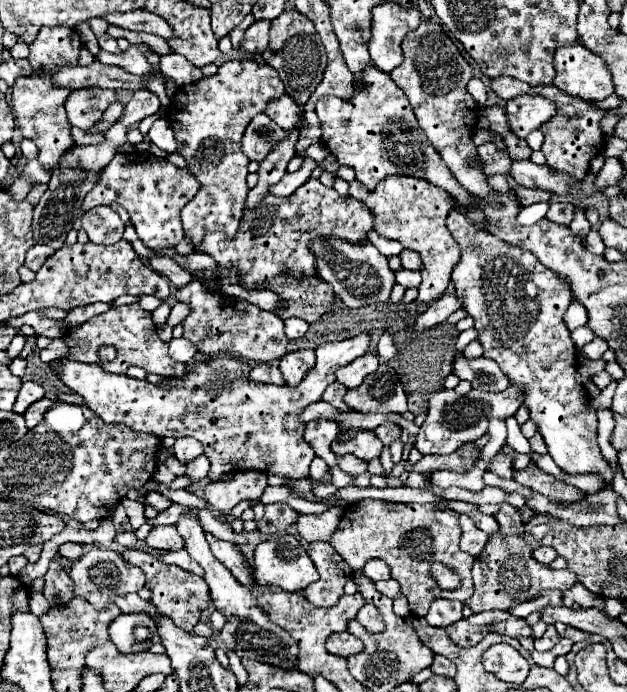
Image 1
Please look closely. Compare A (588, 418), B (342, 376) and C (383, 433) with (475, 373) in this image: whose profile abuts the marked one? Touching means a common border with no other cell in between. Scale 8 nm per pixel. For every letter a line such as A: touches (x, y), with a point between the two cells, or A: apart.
A: touches (499, 367)
B: apart
C: apart

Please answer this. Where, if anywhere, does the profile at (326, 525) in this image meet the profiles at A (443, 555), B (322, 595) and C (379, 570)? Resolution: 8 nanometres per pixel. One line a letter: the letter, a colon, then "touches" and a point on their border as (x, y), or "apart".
A: touches (338, 523)
B: touches (319, 540)
C: apart

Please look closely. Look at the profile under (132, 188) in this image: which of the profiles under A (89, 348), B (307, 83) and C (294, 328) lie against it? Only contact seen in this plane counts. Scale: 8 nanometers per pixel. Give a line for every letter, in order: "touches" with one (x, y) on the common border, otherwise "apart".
A: apart
B: apart
C: apart

